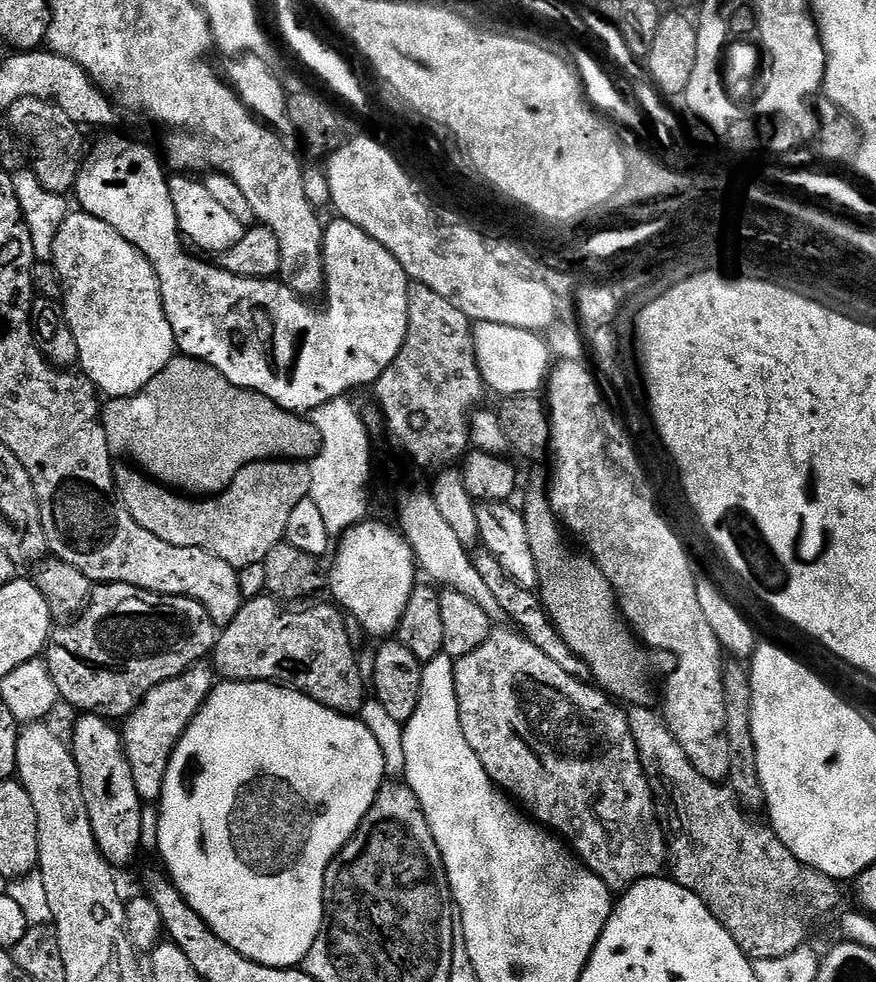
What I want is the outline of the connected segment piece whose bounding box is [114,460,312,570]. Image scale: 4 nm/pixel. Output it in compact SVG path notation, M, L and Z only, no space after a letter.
M264 460L260 464L246 466L230 482L225 492L215 498L189 498L174 492L163 484L157 484L151 476L144 475L139 468L128 462L115 465L116 493L126 506L130 518L142 526L142 530L150 530L162 542L170 542L170 546L194 546L198 550L206 550L206 554L214 554L214 558L222 558L222 562L230 562L236 569L263 564L264 560L284 540L286 522L290 522L290 514L298 502L310 497L312 470L307 463L299 460Z

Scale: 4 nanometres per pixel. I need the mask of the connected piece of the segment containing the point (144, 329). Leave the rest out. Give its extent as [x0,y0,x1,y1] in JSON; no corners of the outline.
[51,210,178,397]

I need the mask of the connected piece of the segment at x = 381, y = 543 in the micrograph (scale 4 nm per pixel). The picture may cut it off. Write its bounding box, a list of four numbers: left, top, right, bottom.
[326,523,418,638]

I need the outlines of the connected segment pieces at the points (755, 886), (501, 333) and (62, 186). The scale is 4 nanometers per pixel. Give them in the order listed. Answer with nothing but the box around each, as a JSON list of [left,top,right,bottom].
[[627,707,841,961],[472,320,554,398],[6,98,86,194]]

